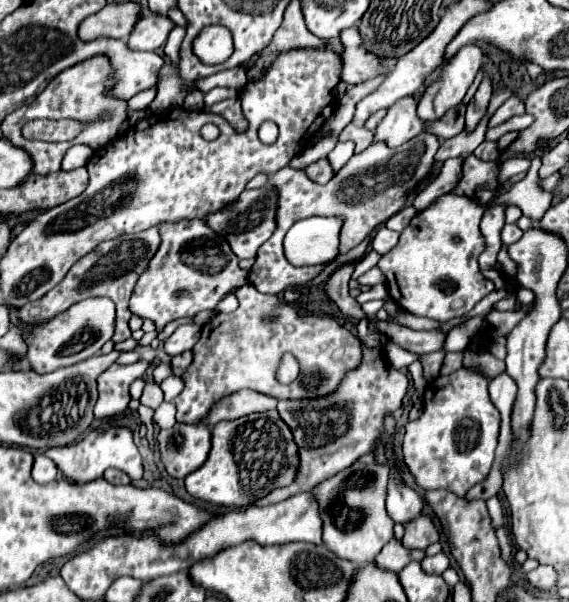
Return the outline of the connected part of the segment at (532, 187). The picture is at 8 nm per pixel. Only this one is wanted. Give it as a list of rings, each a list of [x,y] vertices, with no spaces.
[[[538,160],[532,162],[526,176],[516,182],[506,194],[496,198],[488,208],[496,205],[516,205],[524,212],[524,216],[544,216],[552,206],[552,194],[541,189],[538,183]]]

